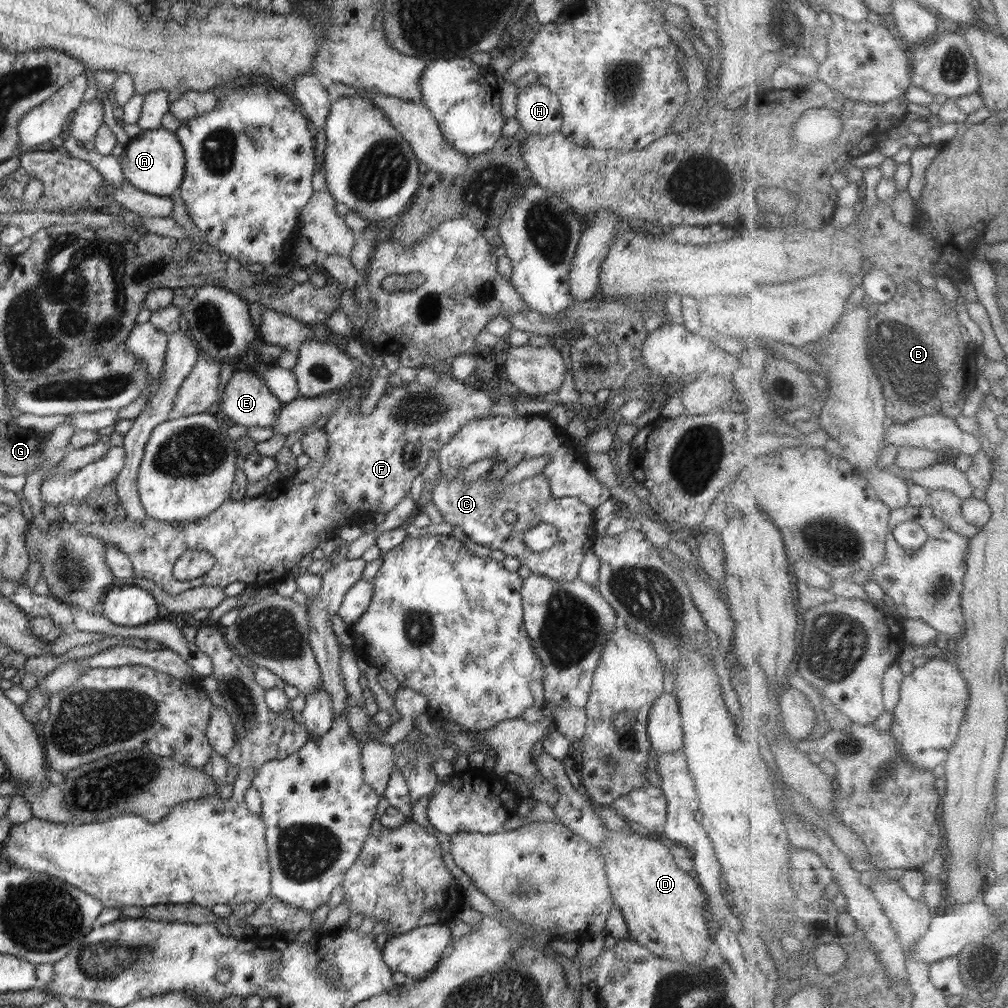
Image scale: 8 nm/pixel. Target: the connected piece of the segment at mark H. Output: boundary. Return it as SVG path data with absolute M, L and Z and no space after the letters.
M538 82L519 89L516 115L520 126L533 135L560 131L563 112L558 97Z

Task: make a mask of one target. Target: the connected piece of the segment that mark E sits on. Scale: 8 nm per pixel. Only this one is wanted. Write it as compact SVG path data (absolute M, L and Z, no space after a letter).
M249 367L246 369L236 368L231 379L224 388L222 394L221 412L235 422L235 425L248 426L272 426L278 418L282 403L274 393L265 385L265 382Z

